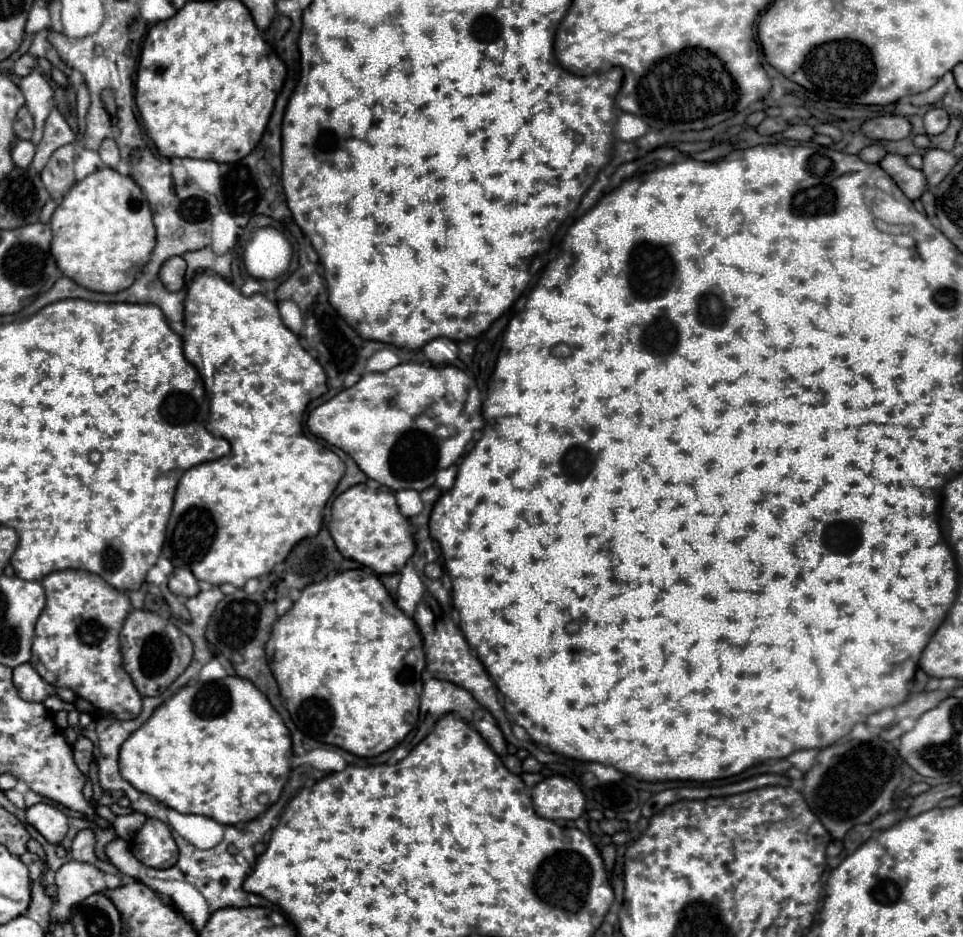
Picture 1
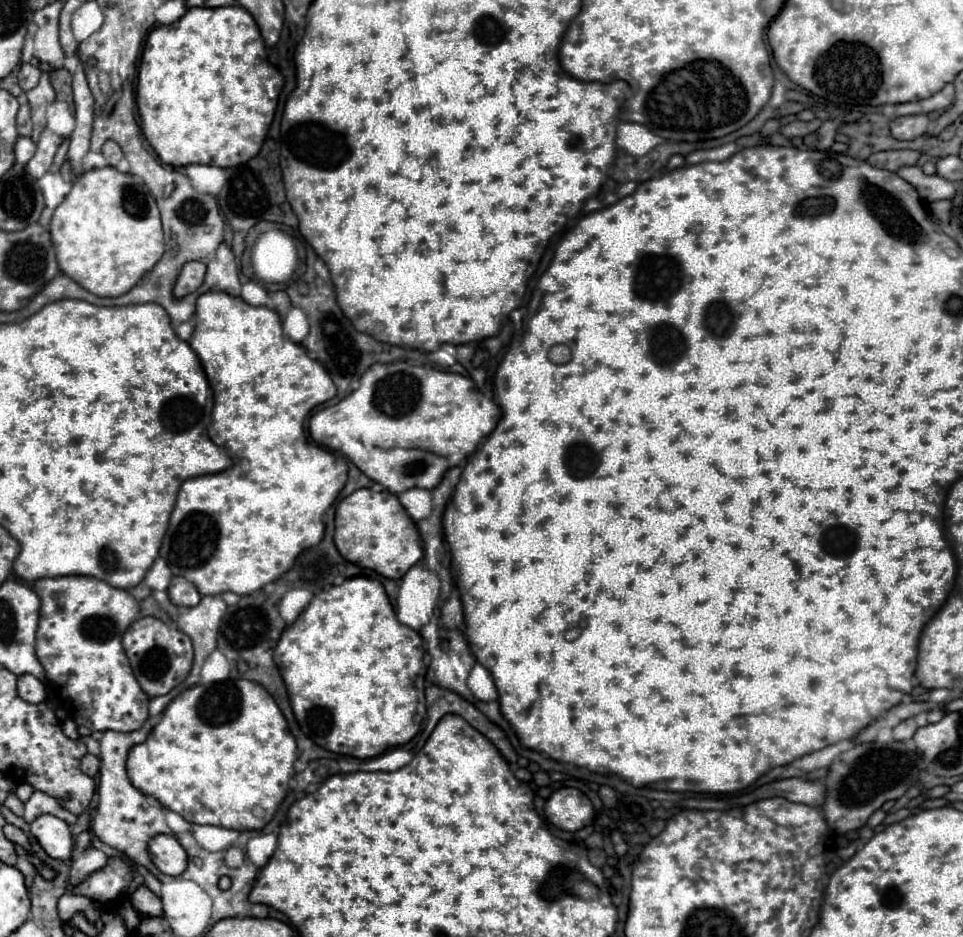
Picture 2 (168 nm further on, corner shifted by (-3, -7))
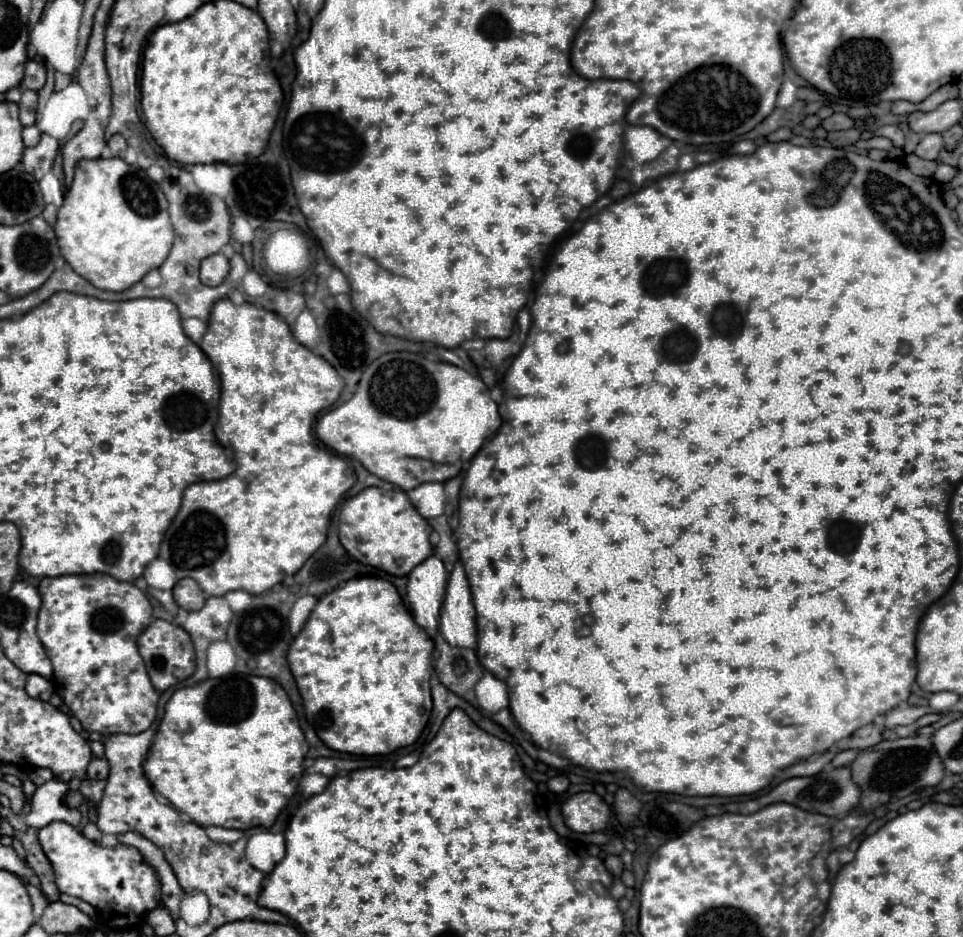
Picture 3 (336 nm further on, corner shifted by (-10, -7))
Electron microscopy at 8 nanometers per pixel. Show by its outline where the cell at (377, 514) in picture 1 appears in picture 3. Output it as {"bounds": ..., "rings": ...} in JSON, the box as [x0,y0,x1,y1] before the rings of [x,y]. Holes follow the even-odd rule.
{"bounds":[340,488,434,576],"rings":[[[366,488],[348,498],[340,510],[340,542],[360,564],[382,568],[392,576],[406,576],[434,550],[430,544],[432,526],[416,514],[404,490]]]}

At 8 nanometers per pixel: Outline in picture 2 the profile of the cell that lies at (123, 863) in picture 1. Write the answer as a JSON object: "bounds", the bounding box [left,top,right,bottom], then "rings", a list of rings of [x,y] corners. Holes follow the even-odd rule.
{"bounds":[131,884,163,916],"rings":[[[145,884],[139,886],[139,888],[131,894],[131,902],[133,902],[133,908],[135,908],[139,914],[149,914],[149,916],[161,916],[161,914],[163,914],[159,896],[153,894]]]}

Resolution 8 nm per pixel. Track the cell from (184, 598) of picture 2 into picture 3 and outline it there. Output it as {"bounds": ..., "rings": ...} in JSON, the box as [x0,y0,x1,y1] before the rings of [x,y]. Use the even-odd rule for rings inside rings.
{"bounds":[174,578,206,610],"rings":[[[182,578],[174,586],[174,600],[184,610],[200,610],[206,602],[204,592],[200,590],[200,586],[192,578]]]}

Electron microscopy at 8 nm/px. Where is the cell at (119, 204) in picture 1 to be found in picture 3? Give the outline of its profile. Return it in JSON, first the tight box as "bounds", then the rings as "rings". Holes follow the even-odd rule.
{"bounds":[54,158,174,292],"rings":[[[122,158],[80,160],[74,182],[64,196],[54,224],[64,260],[100,290],[122,292],[166,260],[174,228],[168,216],[168,202],[146,172],[126,164]]]}

